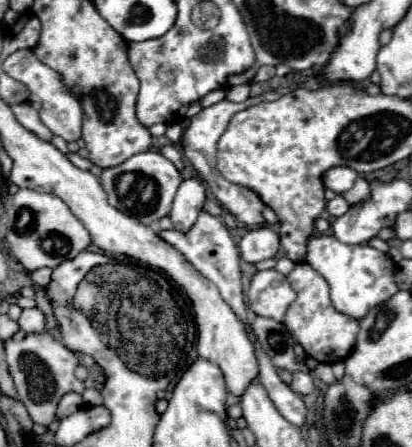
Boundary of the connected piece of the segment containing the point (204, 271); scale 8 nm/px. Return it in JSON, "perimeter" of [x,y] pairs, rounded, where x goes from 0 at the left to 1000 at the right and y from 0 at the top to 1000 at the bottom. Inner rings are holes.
{"perimeter":[[[488,472],[473,503],[454,517],[454,521],[434,521],[425,512],[400,512],[381,521],[400,544],[420,548],[493,620],[502,620],[507,629],[517,629],[532,651],[536,664],[551,673],[551,682],[570,696],[570,705],[580,714],[595,714],[600,696],[595,696],[595,673],[590,673],[590,651],[585,651],[585,606],[580,606],[580,562],[551,517],[551,508],[517,485],[502,472]]]}

